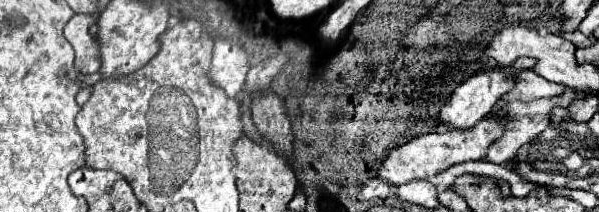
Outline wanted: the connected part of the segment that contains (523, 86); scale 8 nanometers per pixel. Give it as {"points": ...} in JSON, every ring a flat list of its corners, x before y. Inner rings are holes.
{"points":[[523,71,517,77,517,85,505,93,503,101,535,101,535,99,551,99,565,93,565,85,549,83,545,77,537,75,535,71]]}

